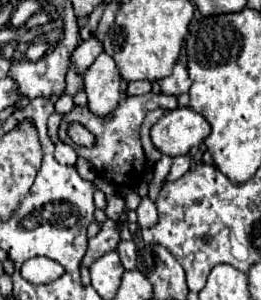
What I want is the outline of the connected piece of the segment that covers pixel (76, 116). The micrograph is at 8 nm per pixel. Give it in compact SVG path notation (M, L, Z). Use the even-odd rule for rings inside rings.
M145 93L145 95L133 95L133 97L125 97L119 107L107 115L107 117L95 117L87 107L73 107L69 113L63 115L61 125L59 125L59 139L67 145L71 145L75 149L75 153L79 157L89 159L89 163L97 169L97 173L111 181L111 183L121 183L121 185L135 185L139 183L143 171L145 171L145 151L139 139L139 129L141 123L145 119L145 115L153 109L175 109L177 107L177 99L175 97L167 97L163 93ZM71 121L79 121L83 123L93 135L95 135L95 145L93 147L79 147L75 145L69 135L67 135L67 127Z

